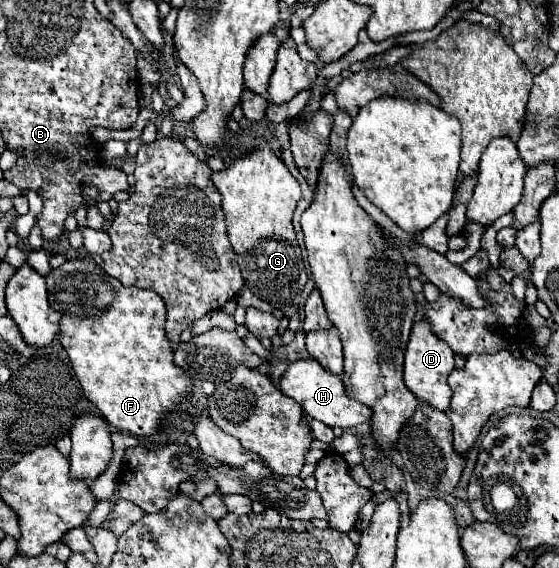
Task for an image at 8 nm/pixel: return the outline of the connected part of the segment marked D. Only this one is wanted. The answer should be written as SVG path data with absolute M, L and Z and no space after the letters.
M421 319L413 325L411 339L409 339L409 345L407 345L407 351L405 351L403 379L405 379L407 387L415 393L417 399L427 401L427 403L431 403L433 407L437 407L441 411L445 411L451 403L451 387L447 385L447 375L455 369L453 355L455 355L453 349L433 333L429 321Z

